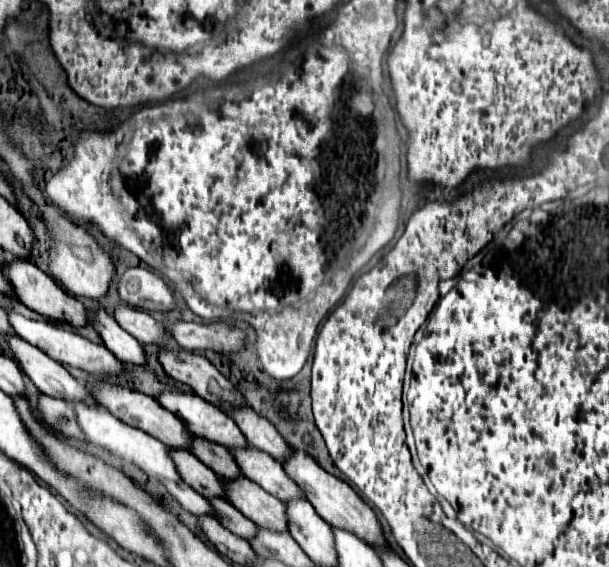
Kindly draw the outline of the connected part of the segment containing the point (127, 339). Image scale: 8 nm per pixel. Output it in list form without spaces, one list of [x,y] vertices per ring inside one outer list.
[[[100,309],[96,313],[92,325],[100,333],[100,337],[104,339],[104,345],[122,363],[130,363],[134,367],[148,367],[148,359],[146,359],[146,353],[144,353],[142,345],[130,333],[126,333],[104,309]]]

